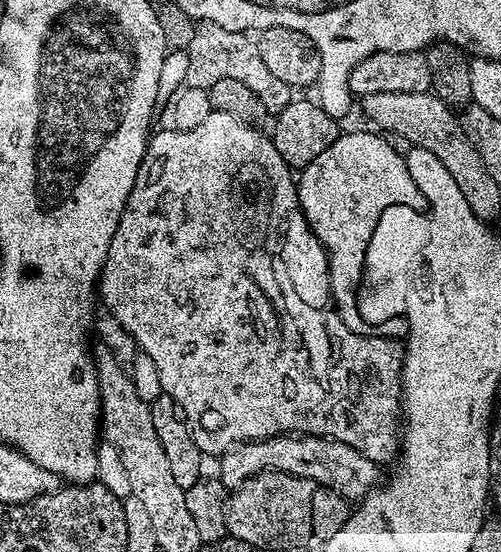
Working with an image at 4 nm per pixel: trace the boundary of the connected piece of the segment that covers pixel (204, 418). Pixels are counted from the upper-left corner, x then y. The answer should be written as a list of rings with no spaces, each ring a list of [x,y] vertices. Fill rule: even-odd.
[[[215,111],[208,116],[206,123],[190,131],[175,127],[169,129],[169,133],[162,133],[157,138],[155,136],[149,142],[142,176],[132,189],[128,204],[124,206],[124,214],[120,216],[112,240],[112,252],[108,254],[98,282],[98,297],[102,305],[112,312],[113,319],[132,336],[133,343],[137,345],[135,348],[154,359],[164,393],[186,411],[194,443],[198,443],[201,453],[205,455],[223,455],[245,443],[267,441],[269,437],[311,435],[346,443],[362,451],[366,459],[381,467],[387,466],[387,461],[395,462],[402,449],[405,346],[388,337],[361,335],[360,345],[364,345],[364,357],[368,357],[368,361],[356,361],[356,365],[348,365],[348,361],[352,361],[352,357],[348,357],[352,332],[348,329],[336,329],[336,349],[328,345],[332,337],[324,337],[324,321],[312,321],[312,313],[308,313],[300,325],[292,325],[292,329],[288,329],[288,305],[284,305],[284,297],[280,297],[280,285],[276,285],[276,273],[272,273],[272,257],[276,257],[276,225],[280,225],[280,217],[288,213],[288,205],[292,205],[292,200],[298,196],[298,181],[282,155],[278,155],[271,136],[234,119],[234,115],[222,115]],[[344,369],[360,369],[360,373],[344,373]]]

